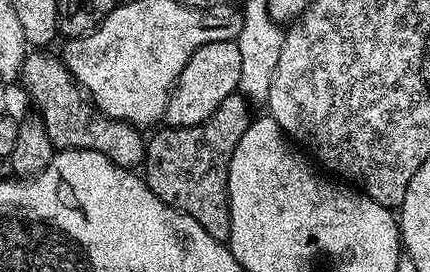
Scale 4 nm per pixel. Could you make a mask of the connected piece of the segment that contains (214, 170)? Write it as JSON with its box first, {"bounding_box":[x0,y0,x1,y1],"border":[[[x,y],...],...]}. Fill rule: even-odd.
{"bounding_box":[141,92,253,243],"border":[[[236,92],[225,96],[217,112],[201,125],[156,129],[156,134],[145,142],[141,166],[147,169],[147,187],[165,204],[193,216],[209,236],[221,243],[226,243],[231,236],[227,169],[233,148],[237,148],[237,140],[241,140],[253,121],[250,108],[248,99]]]}

